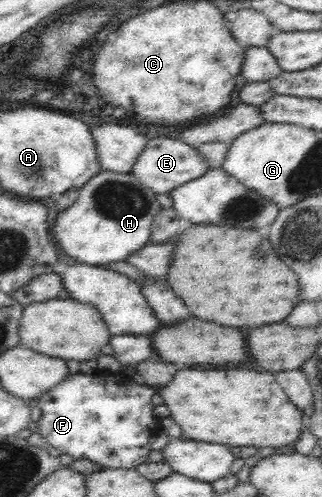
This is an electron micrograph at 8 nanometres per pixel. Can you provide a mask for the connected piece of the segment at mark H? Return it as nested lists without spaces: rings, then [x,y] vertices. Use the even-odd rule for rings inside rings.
[[[101,170],[79,189],[75,203],[58,213],[52,233],[60,249],[78,264],[116,263],[150,242],[152,217],[160,209],[156,193],[131,174]]]

